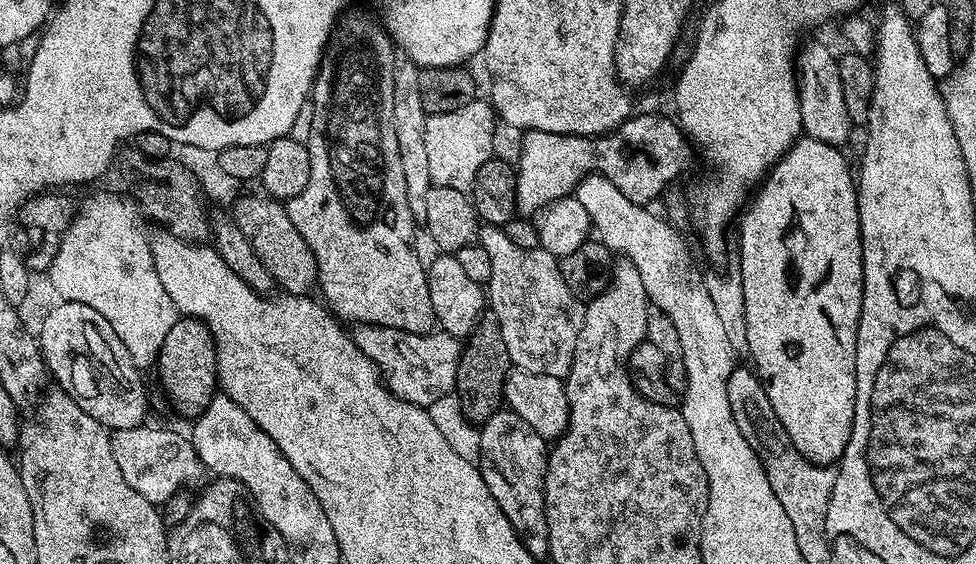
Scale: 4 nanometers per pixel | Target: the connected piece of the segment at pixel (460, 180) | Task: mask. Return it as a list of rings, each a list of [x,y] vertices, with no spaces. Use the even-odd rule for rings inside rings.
[[[477,98],[466,102],[459,110],[450,114],[434,114],[425,122],[425,142],[427,164],[432,164],[430,178],[435,186],[446,186],[459,192],[468,192],[474,182],[474,174],[482,167],[482,162],[493,159],[492,139],[496,136],[498,116],[487,99]],[[440,164],[440,172],[436,172]]]

